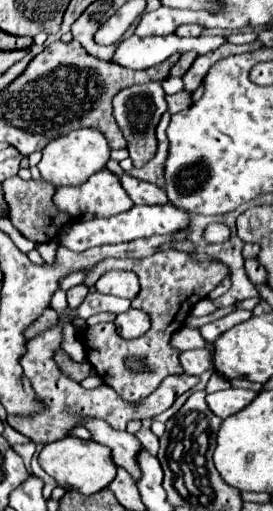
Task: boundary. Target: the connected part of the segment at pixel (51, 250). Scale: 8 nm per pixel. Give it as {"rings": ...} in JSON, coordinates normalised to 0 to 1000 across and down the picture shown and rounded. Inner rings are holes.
{"rings":[[[198,472],[168,474],[168,477],[132,477],[132,489],[147,493],[147,501],[161,505],[161,513],[198,513],[198,501],[205,501],[205,485],[212,477]]]}

